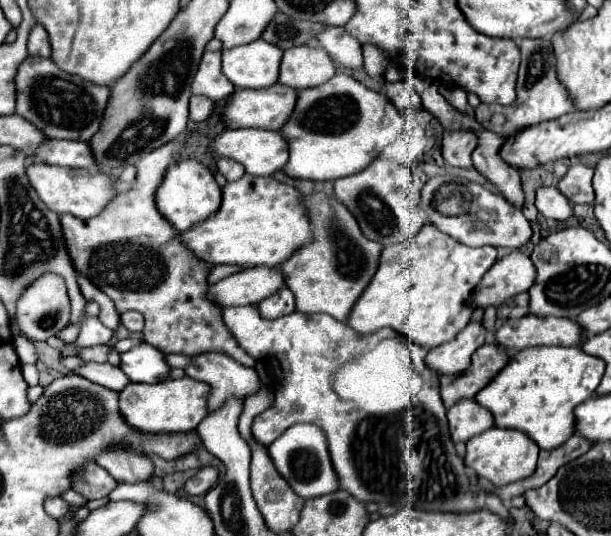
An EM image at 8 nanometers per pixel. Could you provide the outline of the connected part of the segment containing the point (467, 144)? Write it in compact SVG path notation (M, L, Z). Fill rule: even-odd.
M443 130L443 158L451 166L471 168L471 152L475 150L475 138L467 130Z

